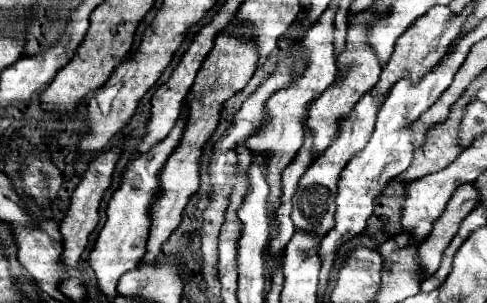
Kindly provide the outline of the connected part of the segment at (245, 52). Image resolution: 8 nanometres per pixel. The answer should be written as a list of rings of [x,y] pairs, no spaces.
[[[221,33],[215,39],[213,51],[207,55],[203,67],[197,73],[197,79],[187,95],[187,105],[189,105],[189,121],[183,133],[183,139],[175,153],[169,157],[165,163],[165,169],[161,173],[161,193],[151,209],[151,231],[149,231],[149,241],[147,241],[147,253],[143,257],[143,263],[153,263],[155,257],[161,251],[161,245],[167,241],[167,237],[177,229],[181,221],[181,213],[189,201],[189,197],[199,189],[199,159],[203,153],[205,143],[211,139],[213,131],[217,129],[219,115],[223,109],[223,103],[239,93],[249,79],[255,73],[255,63],[257,63],[257,49],[253,43],[247,39],[235,39],[229,33]]]

